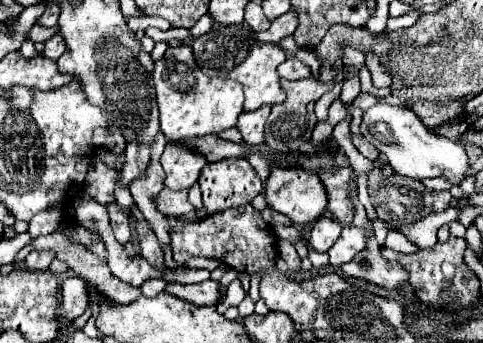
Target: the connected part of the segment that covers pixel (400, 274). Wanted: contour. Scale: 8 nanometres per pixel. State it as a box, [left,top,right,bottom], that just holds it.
[341,214,407,288]

